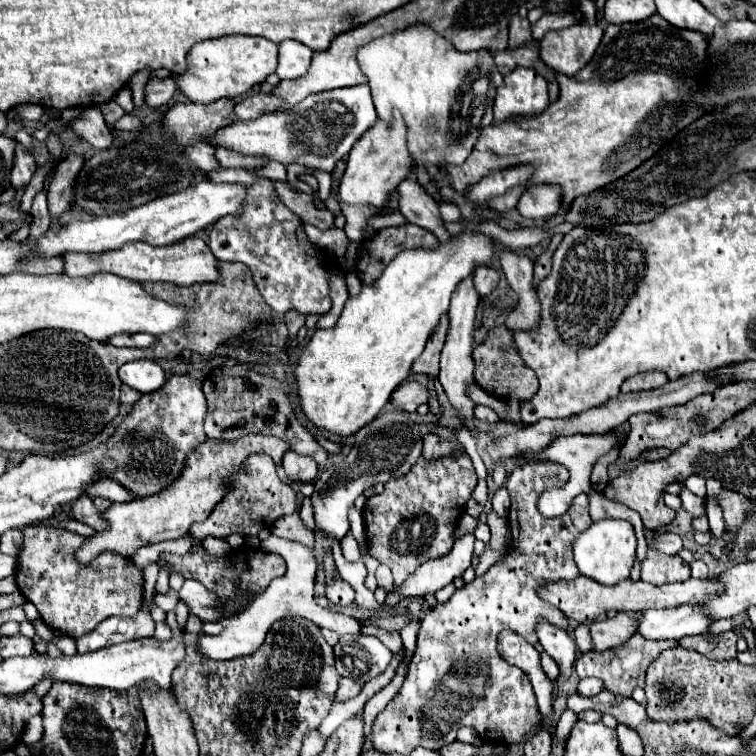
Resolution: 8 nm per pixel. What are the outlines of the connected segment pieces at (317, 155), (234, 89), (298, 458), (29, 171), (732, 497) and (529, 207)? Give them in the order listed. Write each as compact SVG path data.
M354 85L332 91L322 91L306 97L294 109L282 113L266 113L254 121L232 123L220 131L216 131L210 141L216 147L228 147L242 155L266 155L272 161L280 161L284 165L300 163L316 169L332 171L340 159L346 159L354 143L378 121L370 87Z
M230 35L200 41L188 53L188 71L176 75L176 85L194 103L212 103L220 97L236 97L262 83L278 65L278 45L264 37Z
M284 453L282 467L286 469L288 477L296 481L314 481L318 477L318 463L312 457L298 455L298 453Z
M16 143L16 161L14 161L14 169L12 169L12 185L14 189L24 189L32 175L36 173L36 161L34 157L20 145Z
M726 491L724 495L720 495L720 507L724 511L724 521L726 521L726 531L738 531L738 527L744 521L744 515L750 511L752 503L748 497L734 493L734 491Z
M530 185L518 203L518 211L528 219L556 215L562 209L562 191L558 185Z

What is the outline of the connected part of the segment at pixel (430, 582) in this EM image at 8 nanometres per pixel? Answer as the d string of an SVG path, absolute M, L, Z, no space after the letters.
M473 534L464 535L455 540L452 550L448 555L436 559L436 561L426 561L404 581L400 589L394 589L384 605L396 605L404 597L422 597L426 593L436 593L438 589L450 585L456 577L462 577L464 571L471 565L473 555Z

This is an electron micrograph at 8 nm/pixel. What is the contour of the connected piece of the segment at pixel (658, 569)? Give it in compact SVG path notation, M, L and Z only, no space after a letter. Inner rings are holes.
M648 549L646 559L642 561L640 579L652 585L678 583L690 579L690 567L678 555L664 557L664 553L656 553L654 549Z

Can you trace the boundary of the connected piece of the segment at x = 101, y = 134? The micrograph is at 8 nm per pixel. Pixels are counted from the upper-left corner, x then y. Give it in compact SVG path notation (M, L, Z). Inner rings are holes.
M88 107L74 123L72 123L74 131L84 137L90 145L94 145L96 149L108 149L114 141L112 131L106 127L102 113L98 111L98 107Z

